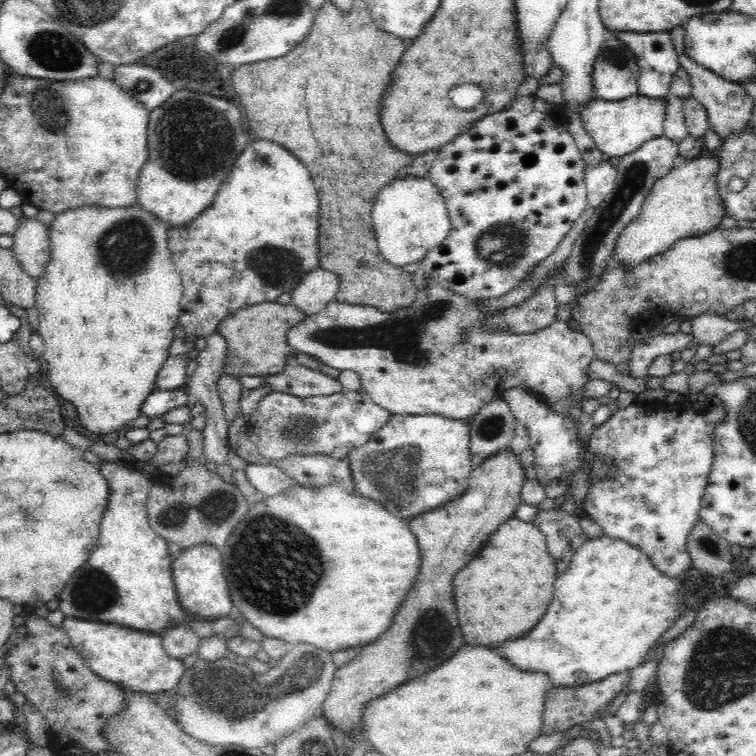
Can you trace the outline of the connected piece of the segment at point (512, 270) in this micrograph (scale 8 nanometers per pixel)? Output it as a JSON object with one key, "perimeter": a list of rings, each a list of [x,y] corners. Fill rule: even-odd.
{"perimeter":[[[522,91],[508,108],[504,108],[500,112],[492,113],[477,120],[468,129],[468,132],[460,133],[460,136],[456,136],[450,144],[445,144],[436,151],[438,158],[434,160],[428,178],[432,180],[432,184],[444,196],[445,204],[448,206],[447,211],[450,212],[449,217],[452,222],[450,222],[451,229],[448,236],[424,256],[420,267],[426,270],[427,278],[437,280],[442,288],[452,290],[469,300],[486,301],[491,298],[501,297],[512,289],[517,288],[524,279],[531,275],[539,262],[542,262],[542,260],[548,258],[548,256],[556,251],[558,243],[564,238],[565,234],[568,234],[568,231],[572,228],[572,224],[582,215],[588,213],[588,195],[585,183],[585,172],[587,168],[584,161],[582,161],[582,154],[578,150],[578,147],[576,147],[576,142],[568,131],[567,117],[565,116],[563,106],[560,104],[549,103],[540,97]],[[492,230],[495,230],[494,233],[497,236],[488,235],[488,232],[492,232]]]}

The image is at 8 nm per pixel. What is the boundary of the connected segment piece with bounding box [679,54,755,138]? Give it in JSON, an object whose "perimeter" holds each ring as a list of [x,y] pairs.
{"perimeter":[[[680,54],[679,68],[683,68],[689,76],[691,96],[694,97],[706,111],[708,122],[714,132],[721,138],[748,128],[748,121],[752,118],[755,100],[744,90],[742,85],[728,82],[718,75],[693,62],[690,57]]]}

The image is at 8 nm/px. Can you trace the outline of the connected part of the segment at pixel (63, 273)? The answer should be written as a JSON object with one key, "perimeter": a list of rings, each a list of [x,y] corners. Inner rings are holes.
{"perimeter":[[[90,204],[88,206],[80,206],[80,208],[72,208],[66,210],[66,212],[62,212],[55,216],[55,219],[52,221],[52,225],[49,226],[49,237],[50,237],[50,251],[51,256],[49,257],[49,262],[46,264],[45,274],[41,276],[41,278],[37,281],[36,286],[36,295],[35,295],[35,307],[39,312],[39,321],[40,325],[38,326],[37,334],[42,337],[44,343],[44,352],[41,358],[48,364],[48,380],[50,380],[52,387],[54,387],[54,392],[56,396],[65,400],[66,403],[70,402],[72,405],[76,407],[76,412],[78,412],[78,420],[80,420],[80,424],[82,428],[86,430],[86,432],[90,432],[90,434],[96,434],[96,436],[108,436],[108,434],[112,434],[112,432],[118,432],[121,428],[124,428],[126,424],[128,424],[134,418],[138,418],[140,416],[140,406],[146,401],[146,398],[155,391],[156,384],[156,374],[164,362],[166,362],[167,358],[170,355],[170,345],[174,340],[174,329],[179,325],[179,317],[180,317],[180,302],[183,296],[183,287],[180,273],[176,271],[176,265],[174,265],[174,261],[172,261],[172,253],[170,253],[170,249],[168,248],[168,235],[167,235],[167,225],[158,220],[153,214],[146,212],[140,206],[135,204],[135,208],[130,208],[132,210],[132,218],[129,222],[124,223],[124,218],[122,216],[118,216],[118,210],[122,210],[121,207],[116,208],[116,210],[108,210],[105,206],[96,206],[95,204]]]}

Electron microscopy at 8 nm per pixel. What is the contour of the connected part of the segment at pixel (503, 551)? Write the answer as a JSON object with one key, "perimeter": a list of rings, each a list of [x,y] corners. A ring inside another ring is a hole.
{"perimeter":[[[512,516],[500,524],[484,548],[454,575],[453,593],[466,644],[493,648],[504,640],[524,636],[524,632],[530,632],[540,622],[552,600],[550,590],[557,574],[545,538],[531,522]]]}

